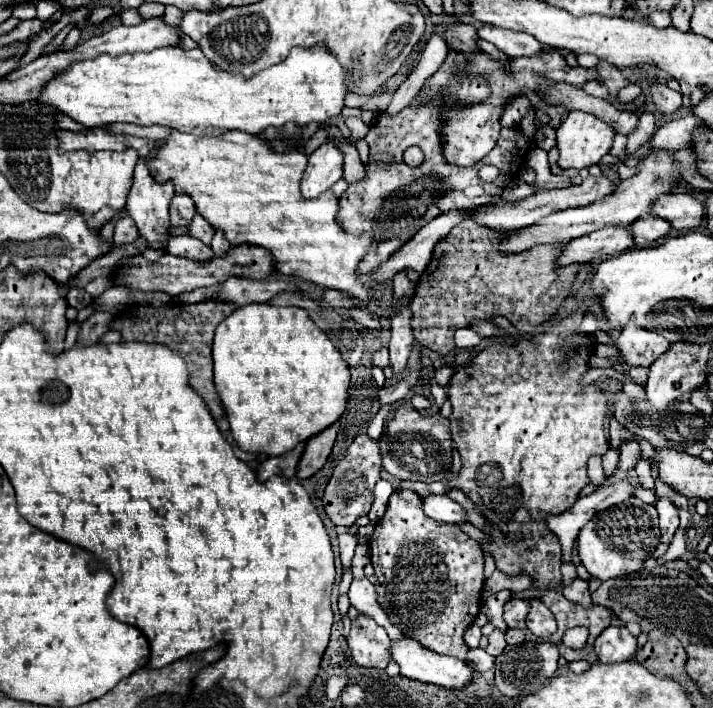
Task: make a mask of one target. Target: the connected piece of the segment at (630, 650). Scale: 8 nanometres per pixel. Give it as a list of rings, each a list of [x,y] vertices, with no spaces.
[[[609,626],[595,640],[599,662],[623,662],[637,650],[637,638],[625,626]]]

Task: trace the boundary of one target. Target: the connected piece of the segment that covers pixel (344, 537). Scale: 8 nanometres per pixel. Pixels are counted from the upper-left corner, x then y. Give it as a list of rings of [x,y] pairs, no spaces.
[[[339,534],[339,550],[341,550],[341,562],[343,568],[351,566],[351,558],[353,558],[353,550],[357,546],[357,538],[351,534]]]

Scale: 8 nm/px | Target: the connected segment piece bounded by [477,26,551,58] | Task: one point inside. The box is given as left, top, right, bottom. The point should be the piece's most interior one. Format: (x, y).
(514, 44)

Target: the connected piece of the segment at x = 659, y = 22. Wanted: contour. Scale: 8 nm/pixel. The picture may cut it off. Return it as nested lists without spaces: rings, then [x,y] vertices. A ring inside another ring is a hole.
[[[659,10],[659,12],[655,12],[655,14],[649,16],[649,22],[653,26],[657,26],[657,28],[665,28],[665,26],[671,26],[671,16],[669,16],[669,12]]]

